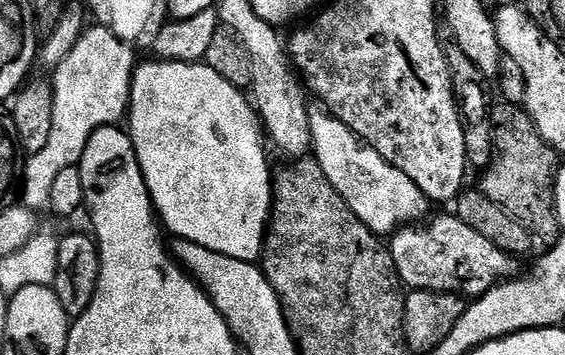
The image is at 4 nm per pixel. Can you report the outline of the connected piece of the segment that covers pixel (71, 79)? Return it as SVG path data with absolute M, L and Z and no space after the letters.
M92 25L74 45L74 49L54 68L52 84L52 112L54 113L54 129L50 129L50 145L42 149L42 153L31 156L22 167L22 203L29 209L48 207L50 189L54 185L54 177L58 170L56 163L57 145L64 139L64 119L72 115L72 111L120 111L127 112L128 103L132 100L132 72L138 66L137 52L131 43L123 43L110 29Z

